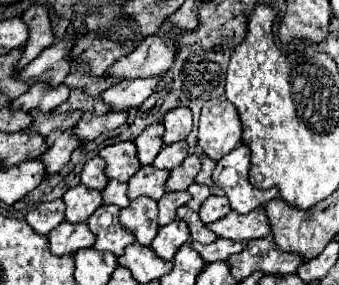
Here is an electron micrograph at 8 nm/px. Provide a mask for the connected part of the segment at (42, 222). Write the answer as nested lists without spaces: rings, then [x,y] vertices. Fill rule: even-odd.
[[[62,200],[44,202],[26,214],[26,222],[32,226],[32,230],[36,230],[42,236],[46,236],[62,220],[64,220],[64,202]]]

